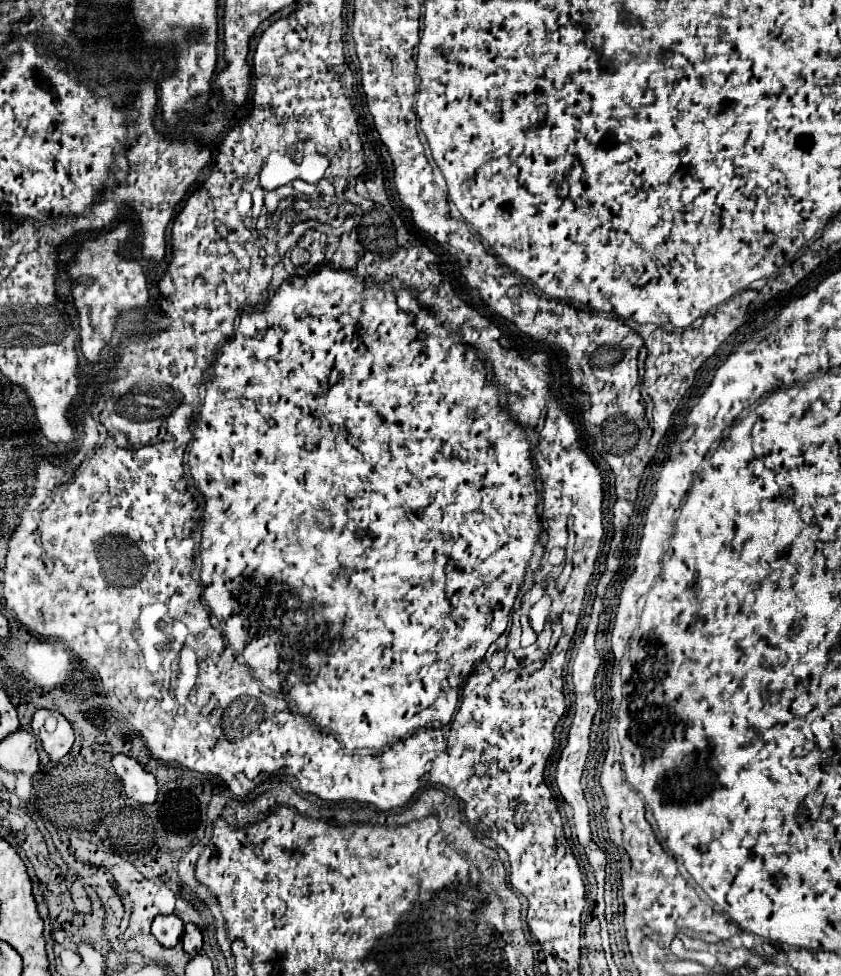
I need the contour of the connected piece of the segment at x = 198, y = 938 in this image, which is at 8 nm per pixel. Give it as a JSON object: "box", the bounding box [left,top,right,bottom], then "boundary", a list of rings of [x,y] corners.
{"box":[181,923,203,957],"boundary":[[[187,923],[187,925],[185,925],[185,933],[183,933],[183,937],[181,937],[181,945],[183,945],[183,949],[185,949],[191,957],[195,957],[195,955],[201,951],[201,945],[203,945],[201,929],[199,929],[197,925],[193,925],[193,923]]]}

